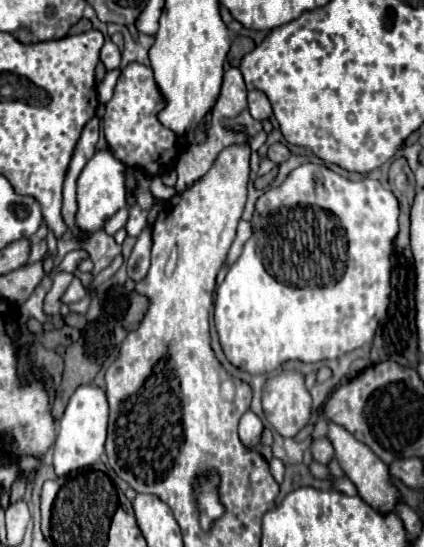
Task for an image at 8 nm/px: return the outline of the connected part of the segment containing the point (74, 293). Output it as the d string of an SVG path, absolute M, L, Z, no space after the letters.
M72 281L72 285L66 289L66 293L64 293L64 297L62 297L62 303L70 305L70 303L74 303L74 301L80 301L84 295L86 295L84 285L82 285L80 281Z

